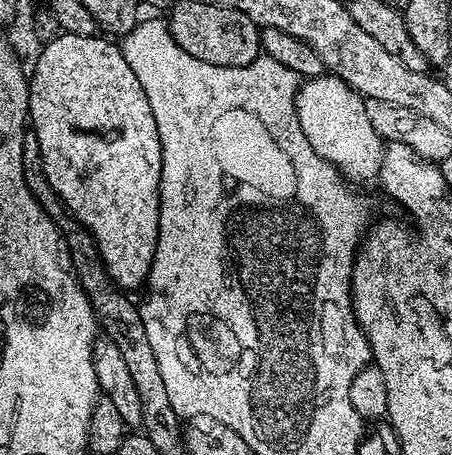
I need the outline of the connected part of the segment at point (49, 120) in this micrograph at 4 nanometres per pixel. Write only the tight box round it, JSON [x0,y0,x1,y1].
[28,32,162,290]

